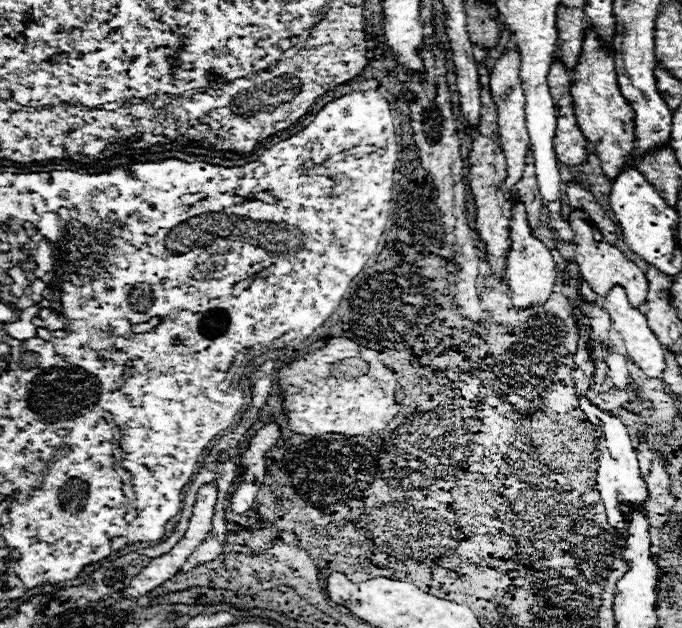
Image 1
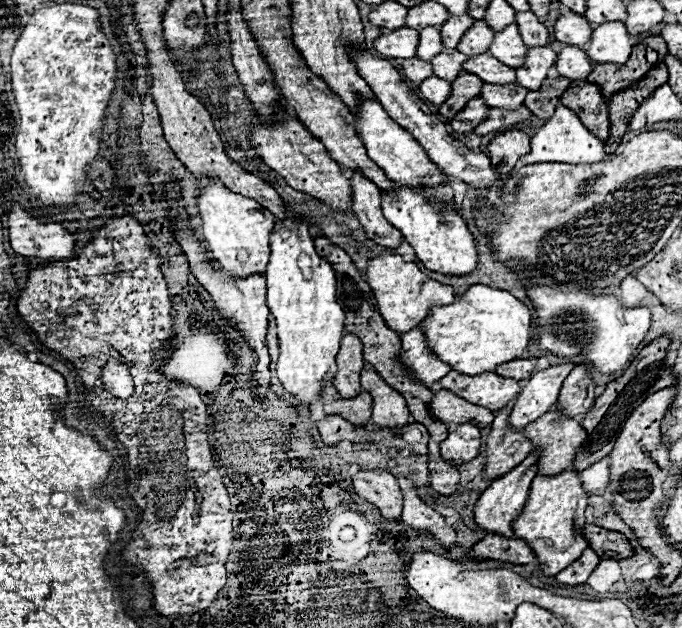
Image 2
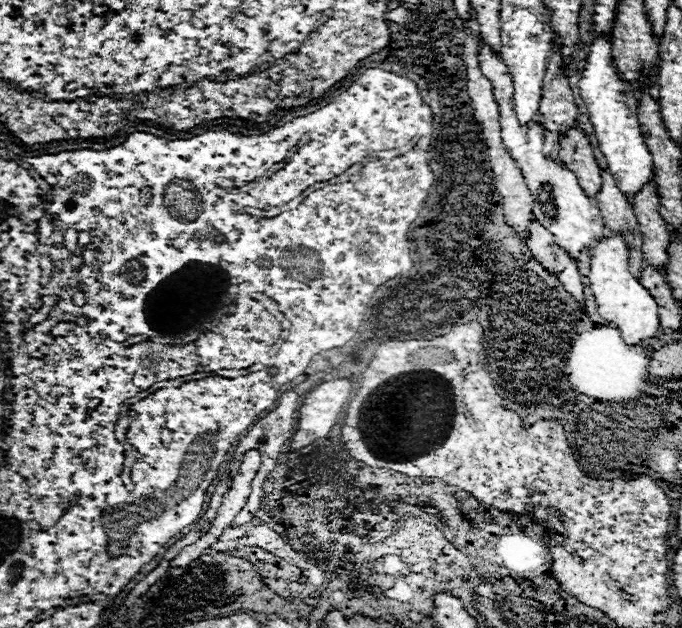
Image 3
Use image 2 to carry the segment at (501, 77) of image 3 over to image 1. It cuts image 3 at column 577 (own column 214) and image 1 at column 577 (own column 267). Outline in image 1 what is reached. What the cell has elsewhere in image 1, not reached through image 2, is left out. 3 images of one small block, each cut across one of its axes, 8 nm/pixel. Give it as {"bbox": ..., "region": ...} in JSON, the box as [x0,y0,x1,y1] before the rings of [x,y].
{"bbox":[556,210,648,306],"region":[[[572,210],[568,214],[568,224],[572,226],[572,232],[576,236],[570,242],[556,240],[556,250],[562,254],[562,258],[578,264],[582,280],[586,280],[600,298],[604,298],[608,294],[612,284],[624,284],[624,288],[628,292],[628,300],[632,300],[632,304],[636,304],[636,306],[642,306],[646,302],[646,294],[648,294],[648,280],[646,280],[644,272],[634,262],[630,262],[616,246],[608,244],[604,240],[604,236],[600,234],[600,230],[592,224],[592,220],[584,212]]]}

